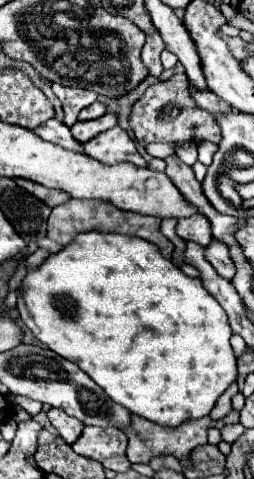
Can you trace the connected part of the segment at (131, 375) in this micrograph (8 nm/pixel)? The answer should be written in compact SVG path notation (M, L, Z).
M83 231L83 235L79 235L79 237L75 235L75 239L67 247L63 247L59 253L49 253L49 257L39 267L27 269L27 275L19 287L19 295L21 297L17 299L17 311L21 315L21 321L33 331L33 335L41 343L45 343L57 355L79 365L115 403L133 411L133 415L139 415L153 423L175 427L183 421L209 415L217 397L237 379L237 359L229 345L231 327L229 327L223 307L205 291L201 279L187 277L177 265L171 263L171 259L165 259L159 253L159 247L155 247L153 243L149 243L145 239L119 235L119 233L103 235L103 231Z

